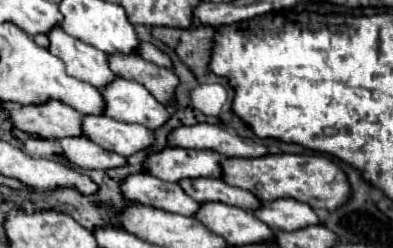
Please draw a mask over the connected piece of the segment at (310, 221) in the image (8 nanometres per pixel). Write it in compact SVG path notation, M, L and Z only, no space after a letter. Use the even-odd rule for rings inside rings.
M277 199L263 203L263 207L255 211L255 215L273 231L297 231L305 225L321 225L319 215L309 205L295 199Z

